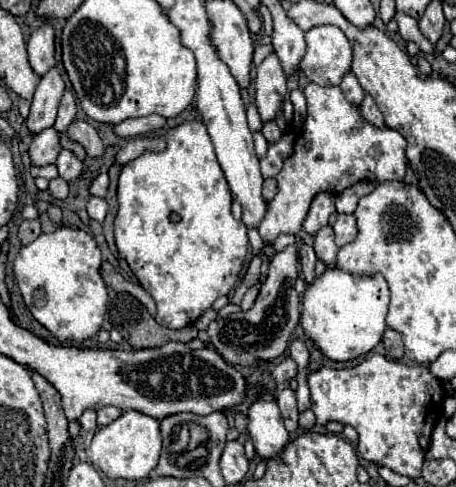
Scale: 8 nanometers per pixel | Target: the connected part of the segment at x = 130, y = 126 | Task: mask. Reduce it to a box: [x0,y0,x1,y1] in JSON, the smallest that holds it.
[112,114,166,138]

